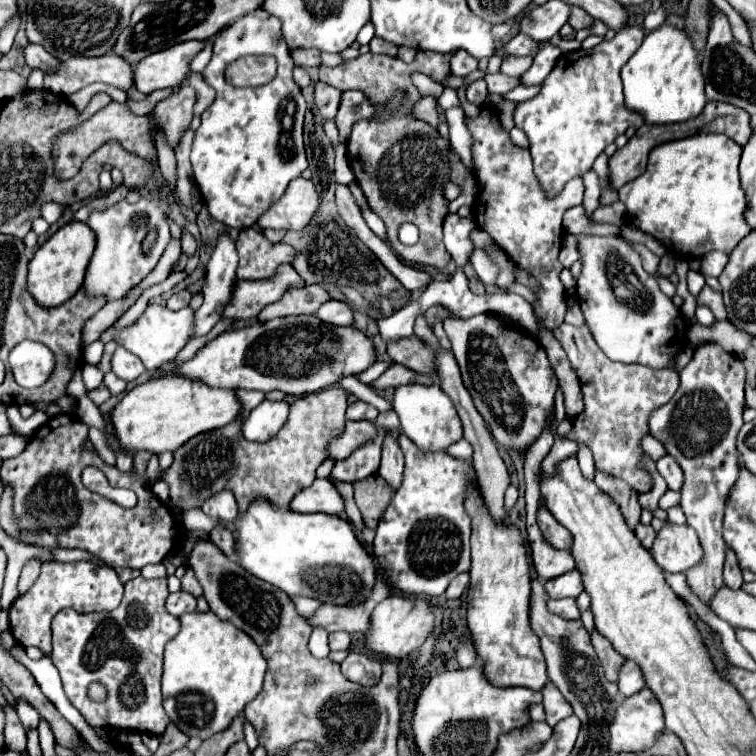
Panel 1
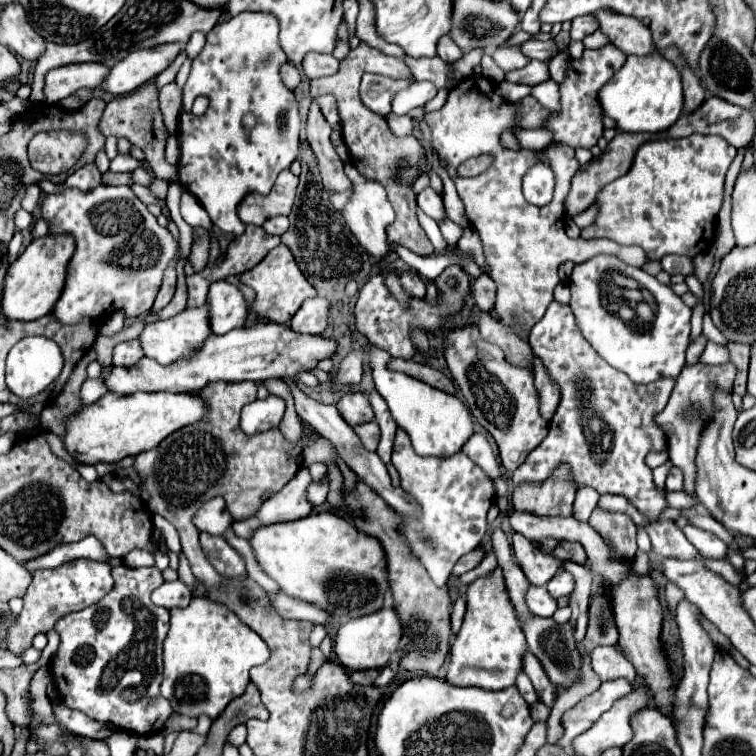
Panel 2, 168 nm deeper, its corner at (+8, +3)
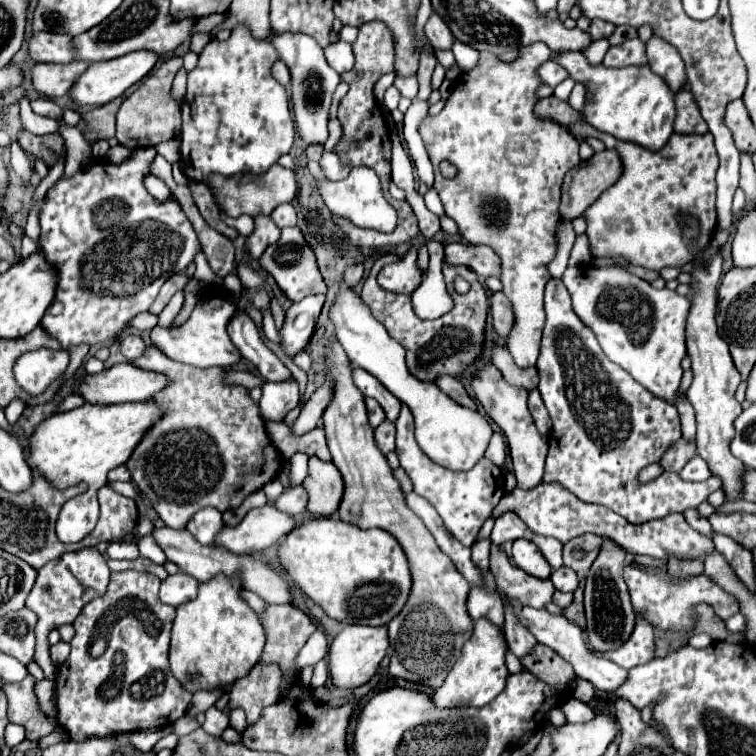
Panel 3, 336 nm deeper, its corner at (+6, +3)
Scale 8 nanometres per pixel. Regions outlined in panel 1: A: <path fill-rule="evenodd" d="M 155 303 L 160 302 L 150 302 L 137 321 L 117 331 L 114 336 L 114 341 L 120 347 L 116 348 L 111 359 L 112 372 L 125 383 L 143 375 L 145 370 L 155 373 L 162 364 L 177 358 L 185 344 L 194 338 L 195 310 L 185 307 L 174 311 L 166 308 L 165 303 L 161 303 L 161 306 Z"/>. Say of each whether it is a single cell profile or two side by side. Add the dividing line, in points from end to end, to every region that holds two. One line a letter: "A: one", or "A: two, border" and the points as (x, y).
A: two, border (120, 347), (125, 347), (132, 352), (146, 369)

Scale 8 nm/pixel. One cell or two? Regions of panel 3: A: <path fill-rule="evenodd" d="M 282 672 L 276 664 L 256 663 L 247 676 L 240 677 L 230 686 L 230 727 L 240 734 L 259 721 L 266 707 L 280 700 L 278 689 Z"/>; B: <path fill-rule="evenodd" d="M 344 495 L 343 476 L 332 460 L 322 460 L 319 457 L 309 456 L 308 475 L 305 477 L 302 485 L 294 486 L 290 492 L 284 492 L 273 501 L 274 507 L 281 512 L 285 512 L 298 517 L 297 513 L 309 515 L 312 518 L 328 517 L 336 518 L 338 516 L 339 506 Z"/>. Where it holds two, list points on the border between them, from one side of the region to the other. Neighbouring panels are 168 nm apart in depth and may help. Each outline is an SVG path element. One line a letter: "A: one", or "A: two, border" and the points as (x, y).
A: two, border (229, 711), (232, 708), (240, 707), (244, 712), (245, 721), (248, 725)
B: two, border (302, 485), (305, 491), (306, 512)

